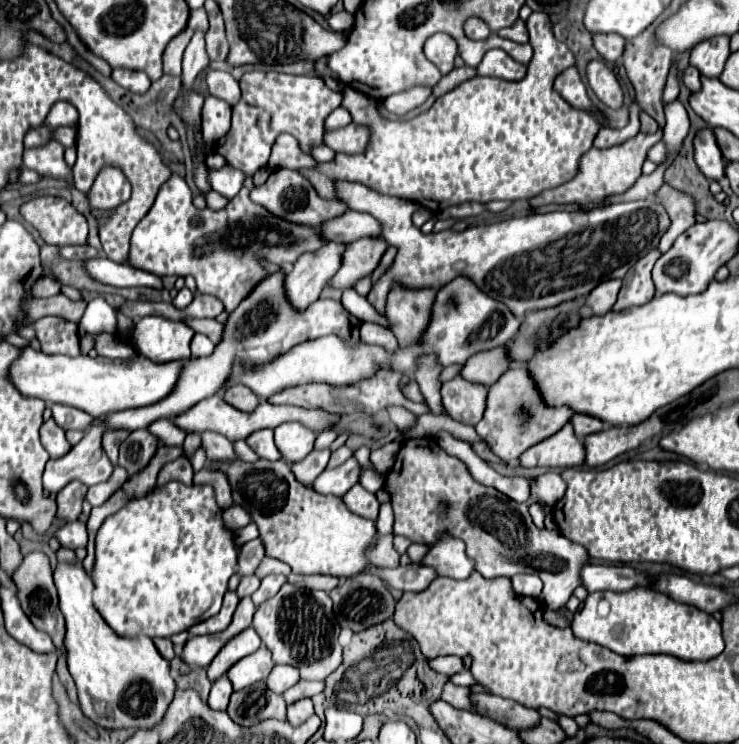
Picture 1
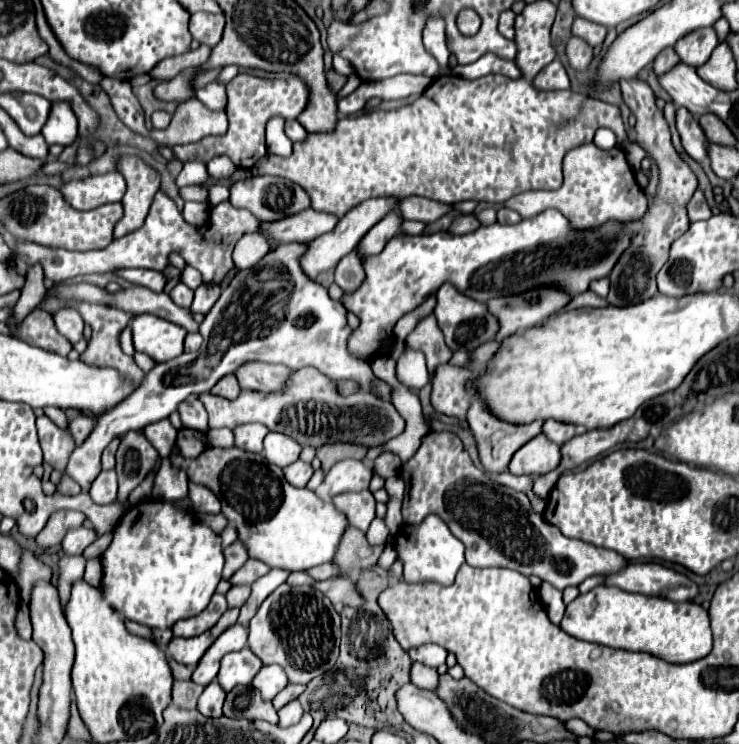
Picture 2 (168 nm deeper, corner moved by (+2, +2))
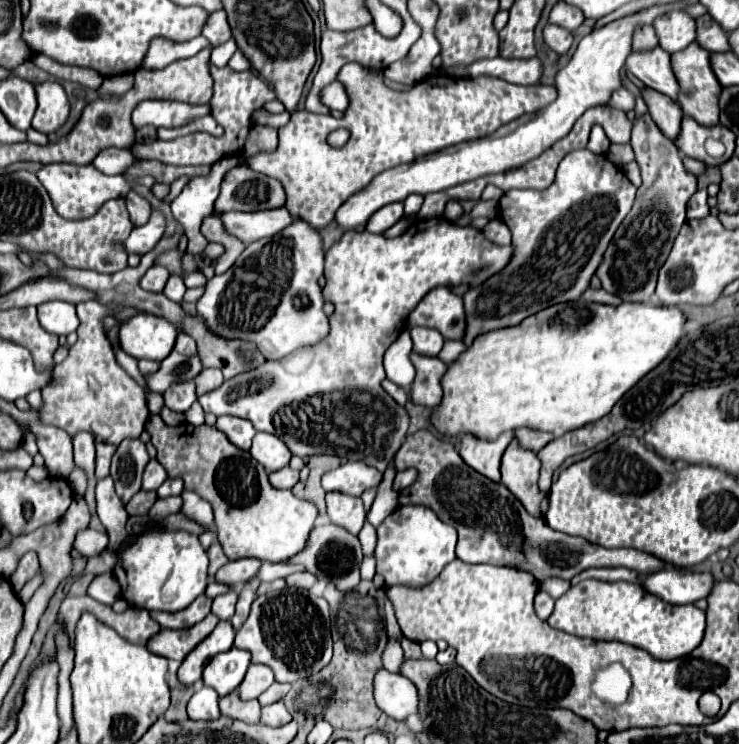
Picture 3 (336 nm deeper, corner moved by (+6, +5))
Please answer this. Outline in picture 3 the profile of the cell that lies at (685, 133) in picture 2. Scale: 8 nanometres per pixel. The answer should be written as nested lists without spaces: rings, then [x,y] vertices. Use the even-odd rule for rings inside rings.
[[[648,87],[642,89],[642,99],[648,105],[648,113],[658,123],[660,131],[670,139],[676,139],[680,133],[680,121],[682,121],[680,105],[674,99],[658,91],[652,91]]]

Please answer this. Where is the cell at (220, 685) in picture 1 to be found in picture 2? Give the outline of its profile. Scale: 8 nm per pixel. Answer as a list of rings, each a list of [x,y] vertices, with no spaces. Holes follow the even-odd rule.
[[[212,680],[212,682],[204,688],[204,692],[202,692],[200,700],[198,700],[198,710],[200,710],[204,716],[208,716],[208,718],[220,718],[220,716],[222,716],[224,696],[226,696],[226,692],[224,692],[224,688],[218,686],[218,680]]]

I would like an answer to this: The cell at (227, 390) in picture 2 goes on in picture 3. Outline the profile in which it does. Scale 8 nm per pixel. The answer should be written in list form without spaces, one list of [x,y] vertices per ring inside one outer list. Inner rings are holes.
[[[204,369],[204,371],[200,371],[200,375],[196,375],[194,381],[196,381],[196,395],[200,397],[200,395],[220,387],[224,383],[224,377],[216,369]]]

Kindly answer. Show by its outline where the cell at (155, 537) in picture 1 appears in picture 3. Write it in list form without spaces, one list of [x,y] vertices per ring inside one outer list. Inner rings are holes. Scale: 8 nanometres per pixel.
[[[144,531],[126,551],[120,553],[114,575],[122,587],[122,597],[148,611],[180,611],[206,589],[208,555],[196,535],[186,531]]]

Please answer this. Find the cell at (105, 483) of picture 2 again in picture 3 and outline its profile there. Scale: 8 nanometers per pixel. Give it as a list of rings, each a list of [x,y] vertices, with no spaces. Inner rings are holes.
[[[110,477],[98,481],[96,501],[98,501],[98,517],[110,537],[110,551],[118,551],[120,543],[128,537],[126,533],[128,513],[124,509],[124,503],[118,499],[114,491],[114,483]]]

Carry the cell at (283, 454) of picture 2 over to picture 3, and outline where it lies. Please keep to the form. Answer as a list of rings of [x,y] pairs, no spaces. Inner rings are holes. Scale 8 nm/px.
[[[256,433],[252,439],[250,453],[268,473],[286,467],[292,457],[288,447],[276,435],[270,433]]]

